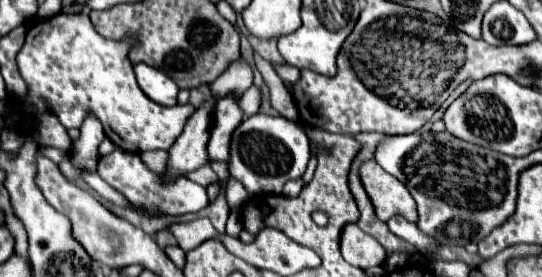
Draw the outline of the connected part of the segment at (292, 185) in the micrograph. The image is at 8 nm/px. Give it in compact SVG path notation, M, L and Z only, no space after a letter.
M302 179L290 180L284 185L282 194L291 198L296 197L304 186L305 182Z

